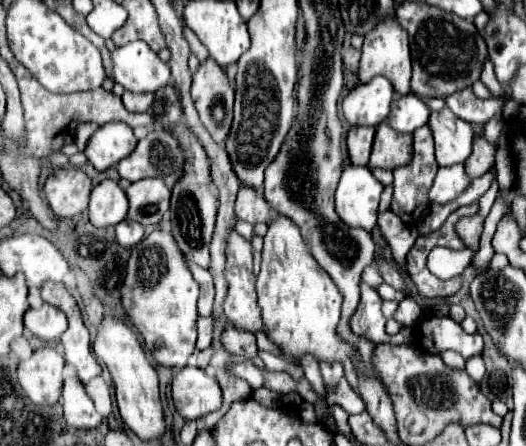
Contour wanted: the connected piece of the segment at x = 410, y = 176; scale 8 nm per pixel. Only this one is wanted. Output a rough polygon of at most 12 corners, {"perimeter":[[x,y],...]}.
{"perimeter":[[429,126],[413,132],[413,158],[393,170],[391,210],[403,224],[429,208],[437,174]]}

